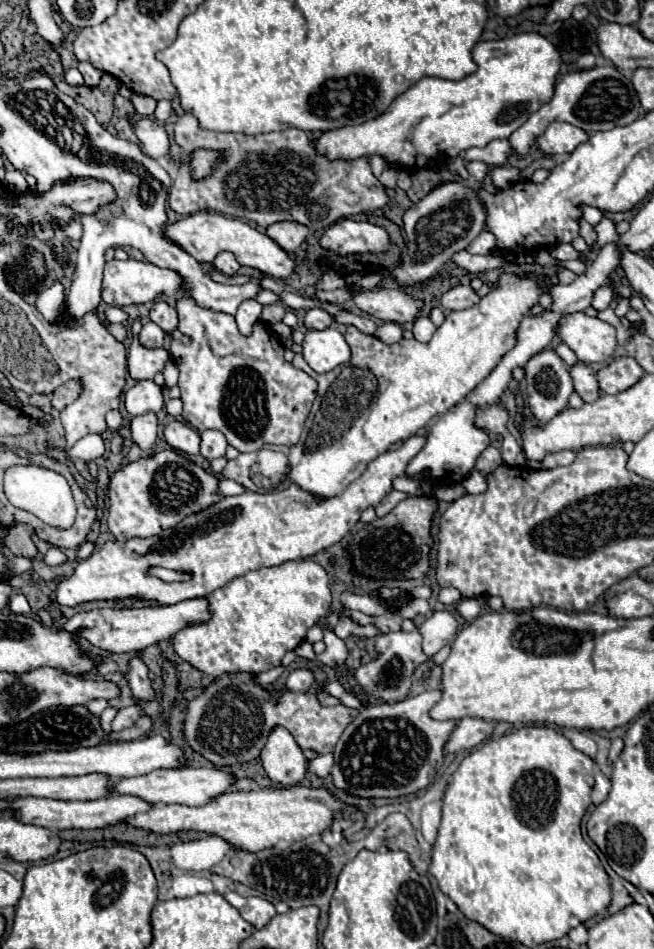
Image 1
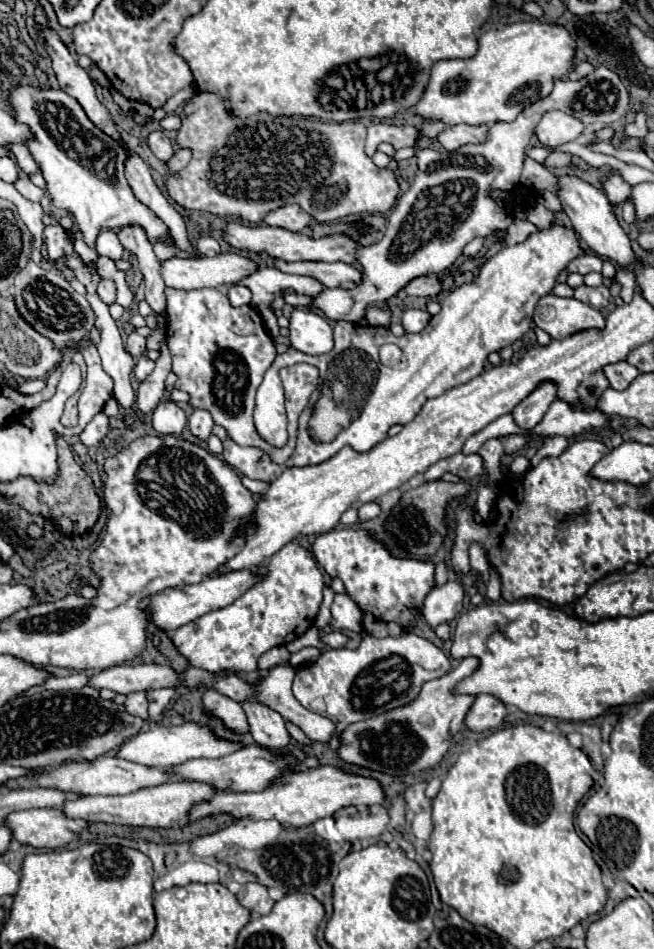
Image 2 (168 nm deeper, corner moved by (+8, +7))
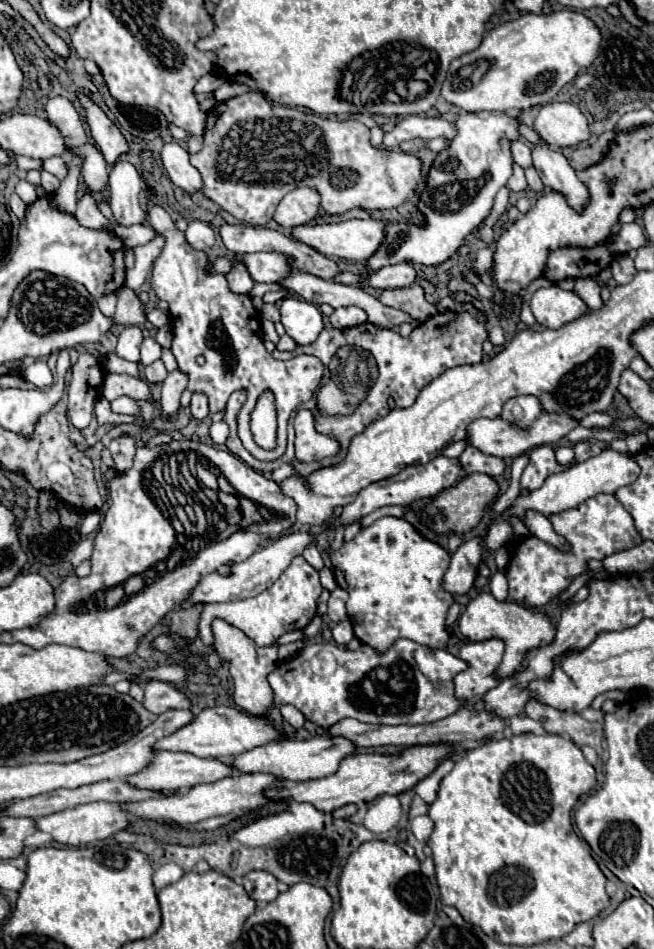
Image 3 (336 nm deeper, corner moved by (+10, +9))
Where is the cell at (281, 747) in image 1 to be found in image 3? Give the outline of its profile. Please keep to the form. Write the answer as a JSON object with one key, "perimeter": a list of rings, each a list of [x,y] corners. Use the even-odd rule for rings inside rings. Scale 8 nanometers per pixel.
{"perimeter":[[[221,619],[213,621],[213,635],[215,635],[215,651],[219,651],[219,655],[229,663],[229,671],[235,681],[235,693],[233,693],[235,705],[239,705],[245,713],[253,717],[269,717],[269,711],[273,707],[273,691],[267,677],[277,667],[277,645],[257,647],[251,639],[243,635],[243,631],[231,627]]]}

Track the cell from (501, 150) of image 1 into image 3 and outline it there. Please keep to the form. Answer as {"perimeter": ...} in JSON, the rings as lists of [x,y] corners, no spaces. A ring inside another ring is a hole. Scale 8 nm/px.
{"perimeter":[[[407,115],[399,121],[399,125],[391,133],[385,133],[383,145],[387,149],[397,149],[403,141],[409,141],[409,139],[415,139],[415,137],[419,137],[423,141],[429,141],[429,139],[435,139],[435,137],[445,137],[445,139],[453,141],[455,133],[457,133],[455,123],[451,123],[447,119]]]}

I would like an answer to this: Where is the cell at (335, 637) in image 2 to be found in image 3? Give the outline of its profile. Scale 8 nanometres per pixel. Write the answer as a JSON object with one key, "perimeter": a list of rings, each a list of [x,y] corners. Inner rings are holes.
{"perimeter":[[[349,619],[334,624],[331,631],[333,639],[341,645],[347,645],[354,638],[353,625]]]}

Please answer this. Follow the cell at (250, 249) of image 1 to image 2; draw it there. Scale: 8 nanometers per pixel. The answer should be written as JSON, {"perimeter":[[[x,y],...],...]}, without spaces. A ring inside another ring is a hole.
{"perimeter":[[[229,221],[227,231],[225,231],[227,243],[231,243],[237,249],[247,249],[253,253],[265,251],[269,257],[279,257],[283,261],[343,261],[343,263],[355,263],[357,259],[357,243],[347,235],[347,233],[335,233],[327,237],[307,237],[303,233],[293,233],[283,227],[245,227],[243,223]]]}

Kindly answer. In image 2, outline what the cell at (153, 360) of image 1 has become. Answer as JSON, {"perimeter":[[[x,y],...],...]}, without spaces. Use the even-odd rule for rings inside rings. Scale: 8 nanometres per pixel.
{"perimeter":[[[133,331],[133,333],[127,337],[127,341],[125,341],[125,349],[127,349],[129,355],[141,357],[141,355],[145,353],[145,337],[139,335],[137,331]]]}

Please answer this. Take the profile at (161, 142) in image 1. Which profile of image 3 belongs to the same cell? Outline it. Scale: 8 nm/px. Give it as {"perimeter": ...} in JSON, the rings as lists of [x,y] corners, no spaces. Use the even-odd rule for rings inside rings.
{"perimeter":[[[167,143],[161,149],[161,161],[167,169],[171,181],[185,193],[195,193],[201,189],[201,175],[189,163],[189,153],[177,143]]]}

